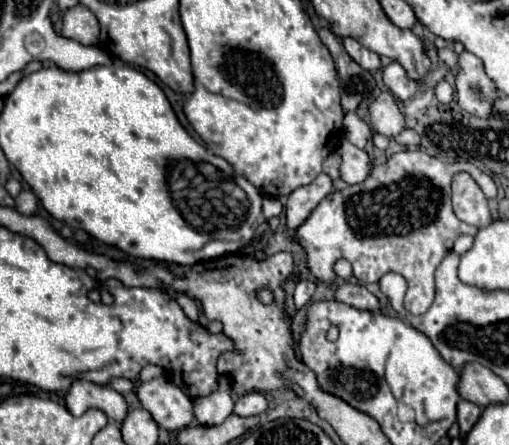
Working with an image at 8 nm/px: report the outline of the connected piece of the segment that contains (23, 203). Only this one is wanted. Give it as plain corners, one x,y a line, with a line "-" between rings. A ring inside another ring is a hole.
22,191
18,197
16,197
16,211
22,213
22,215
34,215
36,211
36,195
32,191

